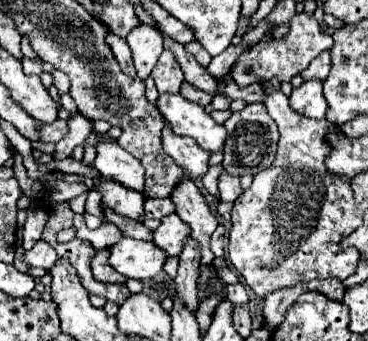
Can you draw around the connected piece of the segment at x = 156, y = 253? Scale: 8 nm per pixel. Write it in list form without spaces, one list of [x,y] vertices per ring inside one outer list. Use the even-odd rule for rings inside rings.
[[[121,238],[109,248],[109,264],[125,278],[151,280],[163,272],[167,254],[151,242]]]

